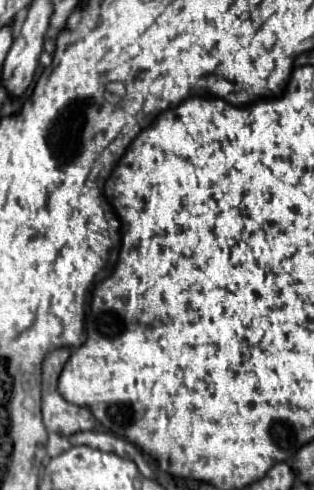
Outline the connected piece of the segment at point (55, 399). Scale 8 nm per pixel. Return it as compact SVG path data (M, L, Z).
M54 349L44 359L42 367L42 419L48 431L64 437L74 435L76 431L90 431L96 427L96 419L86 407L68 403L58 393L58 377L68 357L70 349Z

